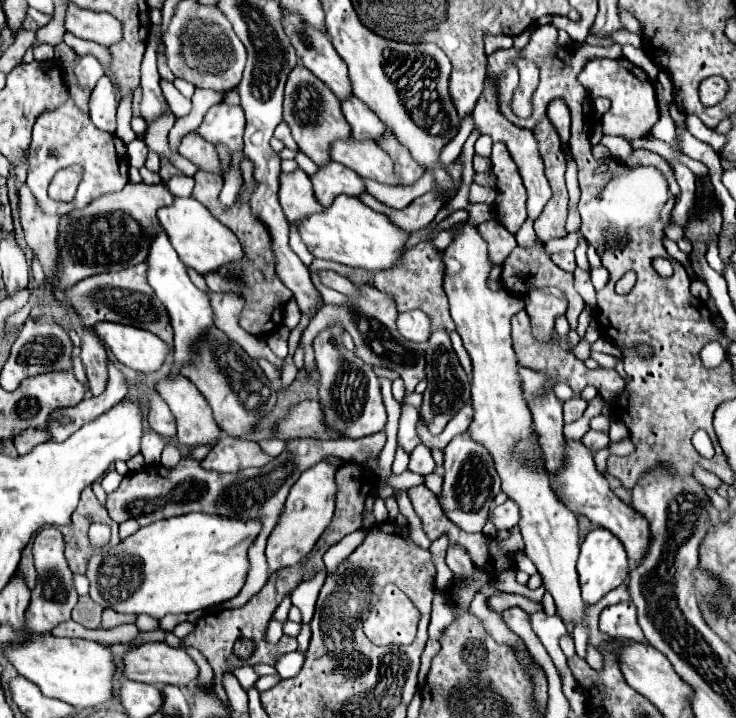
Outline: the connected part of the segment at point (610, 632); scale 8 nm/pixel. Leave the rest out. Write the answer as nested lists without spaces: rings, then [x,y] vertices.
[[[621,602],[615,606],[603,608],[601,616],[599,616],[599,632],[607,634],[611,638],[645,642],[643,632],[637,624],[635,604],[631,604],[631,602]]]

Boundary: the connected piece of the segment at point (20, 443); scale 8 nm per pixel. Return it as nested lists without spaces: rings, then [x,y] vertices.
[[[23,430],[23,432],[19,432],[17,438],[15,438],[15,448],[17,448],[17,452],[23,456],[23,454],[31,452],[31,448],[35,448],[37,444],[41,444],[41,442],[45,442],[45,440],[49,440],[49,438],[51,438],[49,432]]]

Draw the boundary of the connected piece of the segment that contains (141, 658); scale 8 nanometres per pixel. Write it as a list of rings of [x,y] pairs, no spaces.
[[[147,642],[139,648],[133,648],[127,656],[125,656],[125,676],[129,680],[135,682],[143,682],[143,684],[153,684],[153,686],[165,686],[165,684],[175,684],[179,688],[187,688],[191,686],[197,676],[199,676],[199,668],[197,664],[179,648],[171,648],[165,642]]]

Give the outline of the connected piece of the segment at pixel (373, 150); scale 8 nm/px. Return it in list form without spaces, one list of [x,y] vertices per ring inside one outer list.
[[[337,140],[331,146],[331,160],[351,168],[361,178],[369,178],[387,186],[403,186],[393,170],[393,160],[371,140]]]

